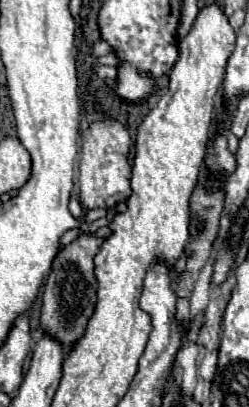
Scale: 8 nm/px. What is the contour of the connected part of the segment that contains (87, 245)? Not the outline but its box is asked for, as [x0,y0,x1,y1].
[41,235,101,351]

